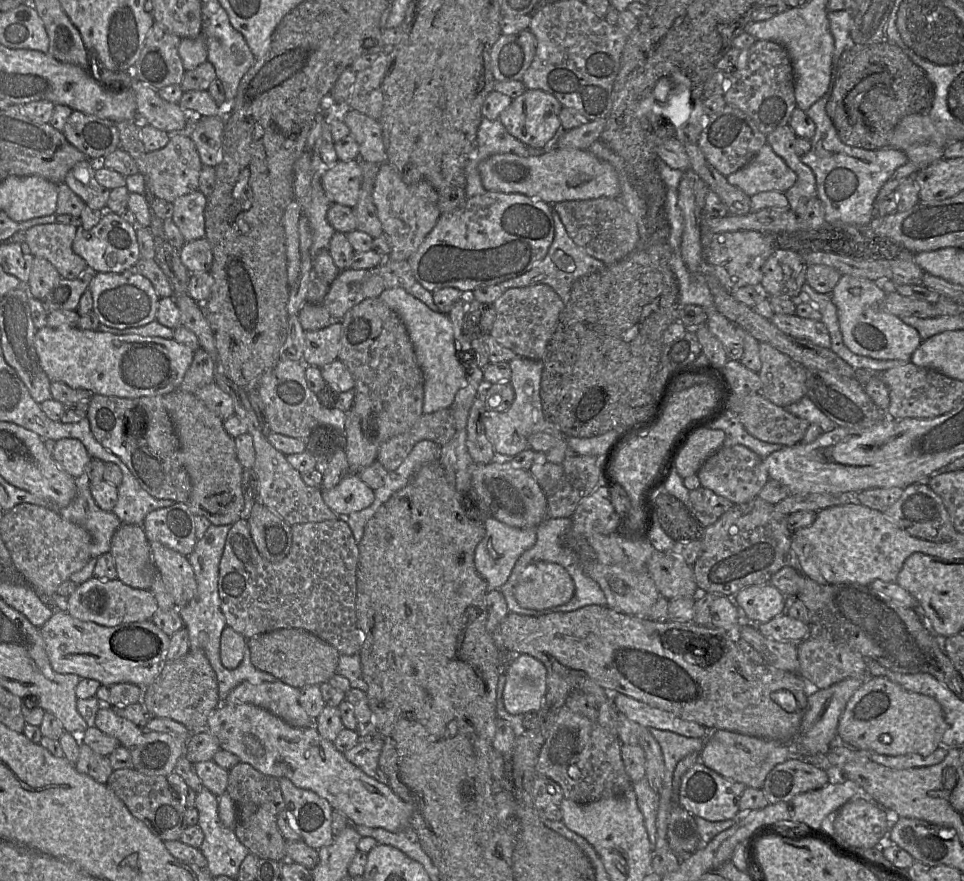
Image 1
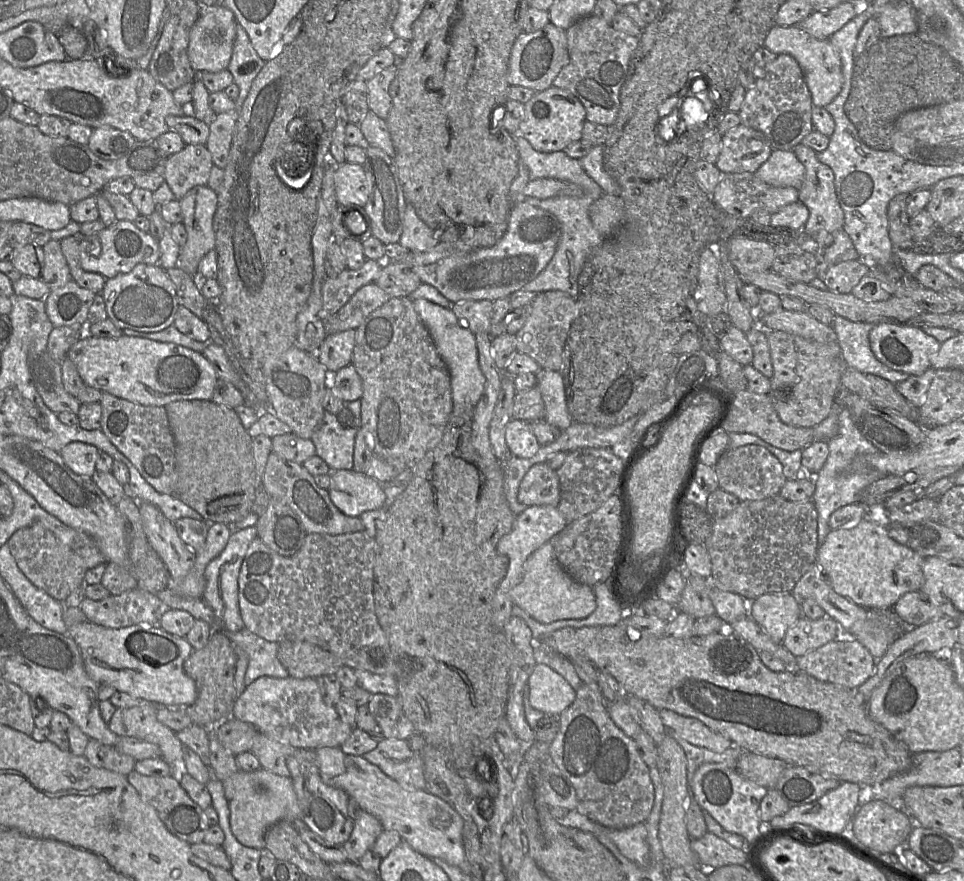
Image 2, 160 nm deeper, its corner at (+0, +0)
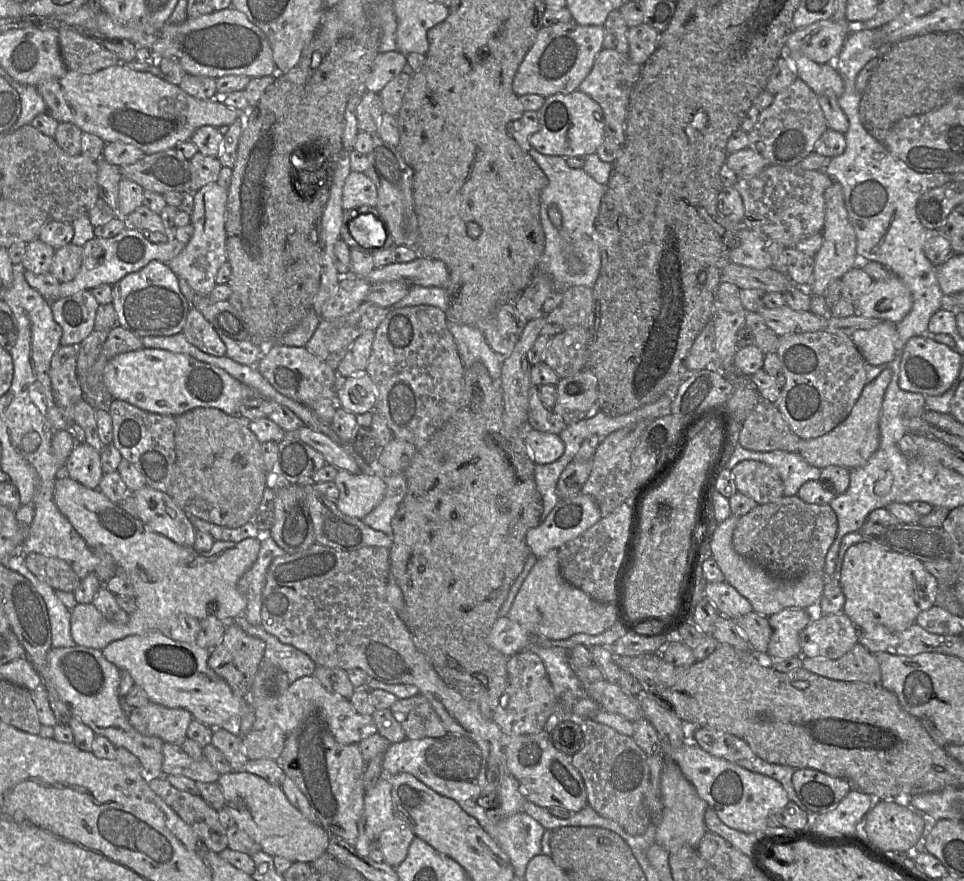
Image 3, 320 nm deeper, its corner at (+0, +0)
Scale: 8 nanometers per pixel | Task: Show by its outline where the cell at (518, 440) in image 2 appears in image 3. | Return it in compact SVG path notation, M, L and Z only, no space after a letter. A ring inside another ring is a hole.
M529 426L520 430L536 464L554 462L564 453L564 443L559 434L541 432Z

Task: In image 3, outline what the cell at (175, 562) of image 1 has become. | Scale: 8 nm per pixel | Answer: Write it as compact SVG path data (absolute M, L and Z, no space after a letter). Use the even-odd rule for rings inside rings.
M148 485L134 491L133 494L138 518L144 524L178 545L194 545L196 528L170 495Z

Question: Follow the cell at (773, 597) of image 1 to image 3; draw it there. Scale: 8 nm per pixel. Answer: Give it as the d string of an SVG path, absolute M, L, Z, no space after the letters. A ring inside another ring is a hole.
M785 608L768 617L772 629L767 655L787 659L801 655L800 632L812 621L809 609Z

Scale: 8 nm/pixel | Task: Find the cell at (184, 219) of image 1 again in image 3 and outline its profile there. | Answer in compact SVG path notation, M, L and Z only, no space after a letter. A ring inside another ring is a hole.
M210 183L193 193L193 210L190 213L194 232L184 249L168 265L178 278L184 279L196 293L210 296L216 286L219 268L227 262L225 215L228 190Z

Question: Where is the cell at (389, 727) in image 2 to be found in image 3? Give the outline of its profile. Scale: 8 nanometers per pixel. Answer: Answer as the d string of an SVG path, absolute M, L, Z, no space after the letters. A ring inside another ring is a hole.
M419 693L398 699L389 710L410 740L439 738L448 734L427 698Z

